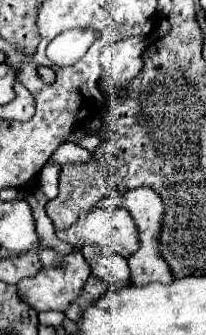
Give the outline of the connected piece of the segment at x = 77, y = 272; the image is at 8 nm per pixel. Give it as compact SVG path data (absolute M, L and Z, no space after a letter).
M73 252L65 258L63 268L41 268L37 276L21 280L17 288L35 310L65 312L81 296L89 274L91 270L83 256Z

